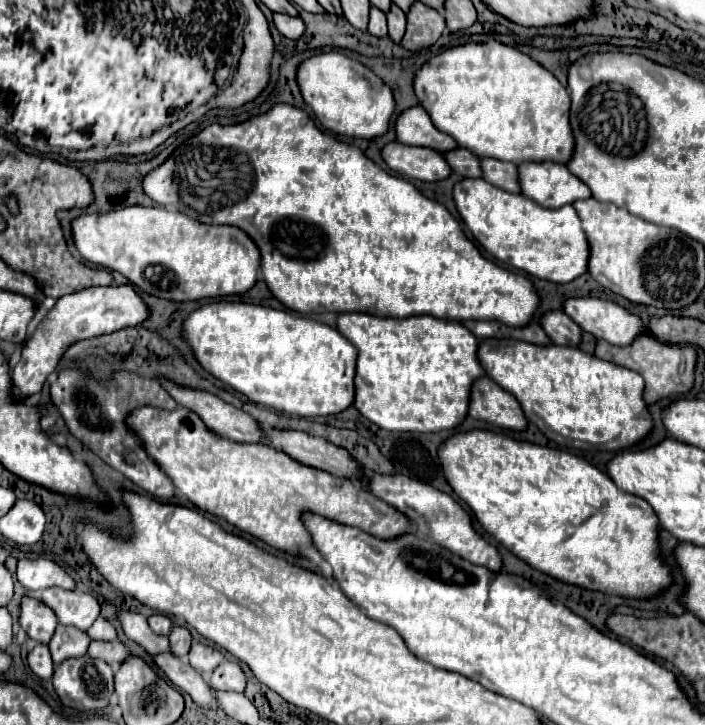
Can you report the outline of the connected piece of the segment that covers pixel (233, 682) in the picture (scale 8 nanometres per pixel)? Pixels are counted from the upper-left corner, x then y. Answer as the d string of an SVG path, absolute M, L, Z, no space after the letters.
M225 660L221 666L217 666L209 678L209 684L215 690L233 690L243 692L245 690L245 674L237 662Z

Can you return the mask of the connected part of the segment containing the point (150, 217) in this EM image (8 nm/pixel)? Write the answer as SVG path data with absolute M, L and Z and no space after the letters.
M127 206L125 210L111 210L109 214L79 216L71 222L71 236L83 260L123 274L137 290L145 294L175 302L243 294L255 284L259 272L259 250L243 230L235 226L201 224L173 210Z

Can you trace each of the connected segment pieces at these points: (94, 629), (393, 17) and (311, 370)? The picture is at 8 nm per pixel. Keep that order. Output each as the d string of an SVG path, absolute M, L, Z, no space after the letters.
M103 616L97 618L97 622L87 630L87 634L93 640L117 640L117 630L113 628L113 624L109 620L105 620Z
M391 4L389 14L387 14L387 22L389 22L389 38L393 42L401 42L401 38L405 34L405 12L399 10L397 4Z
M211 302L189 314L183 322L181 338L191 346L205 372L229 384L251 402L291 416L313 418L345 410L353 402L353 376L357 350L331 326L295 316L287 310L273 310L247 302Z

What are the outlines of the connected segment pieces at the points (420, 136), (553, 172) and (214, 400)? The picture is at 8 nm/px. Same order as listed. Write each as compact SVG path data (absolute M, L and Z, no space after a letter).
M421 106L407 108L399 114L395 122L395 134L397 134L397 140L403 144L427 146L437 152L453 150L457 146L457 142L453 142L449 134L443 134L433 126L429 114Z
M525 162L525 166L517 166L517 182L521 182L521 194L543 208L561 208L591 196L591 190L559 162Z
M163 380L161 386L175 398L179 406L193 410L209 430L235 442L263 442L263 428L247 412L223 402L209 392L197 392L191 388L175 386Z

